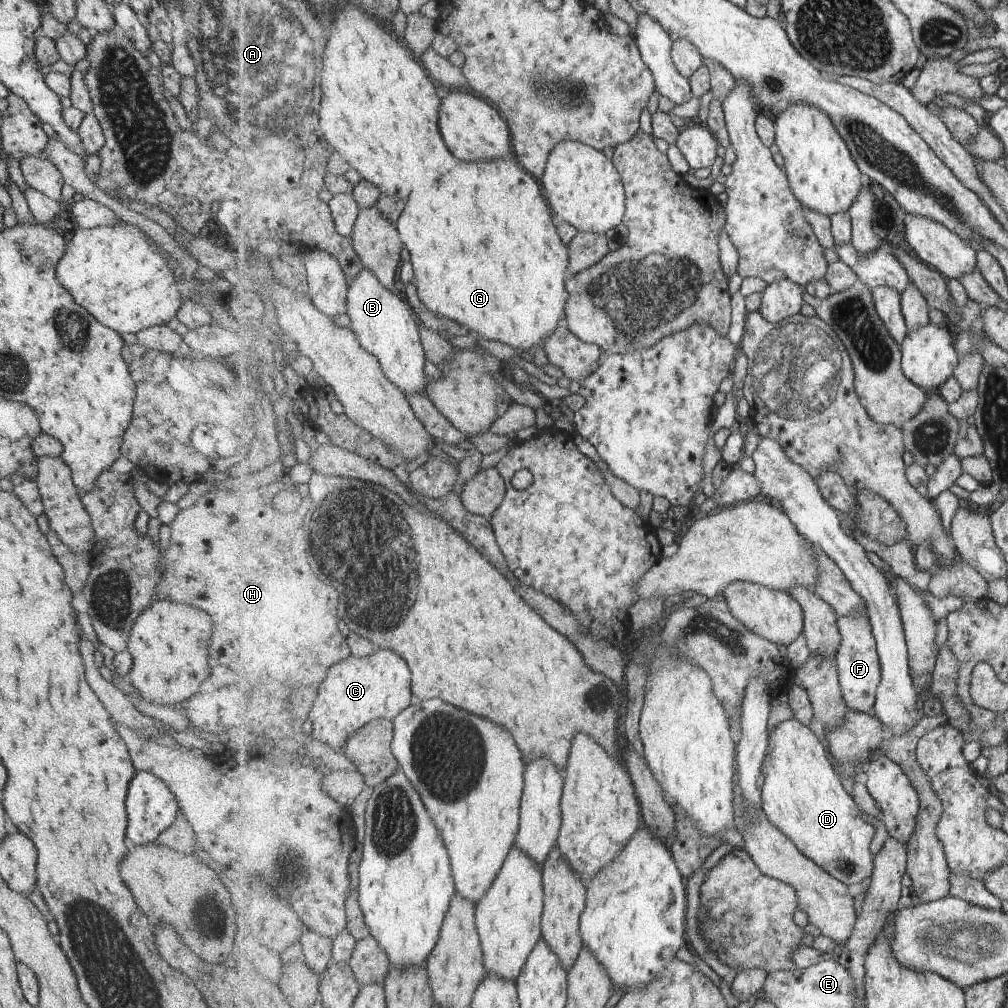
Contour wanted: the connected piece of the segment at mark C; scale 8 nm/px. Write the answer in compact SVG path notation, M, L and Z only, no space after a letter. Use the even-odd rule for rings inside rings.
M379 650L373 656L349 658L335 663L318 687L311 714L312 733L315 740L336 751L343 751L347 739L360 728L377 719L394 721L411 706L412 668L397 652Z

